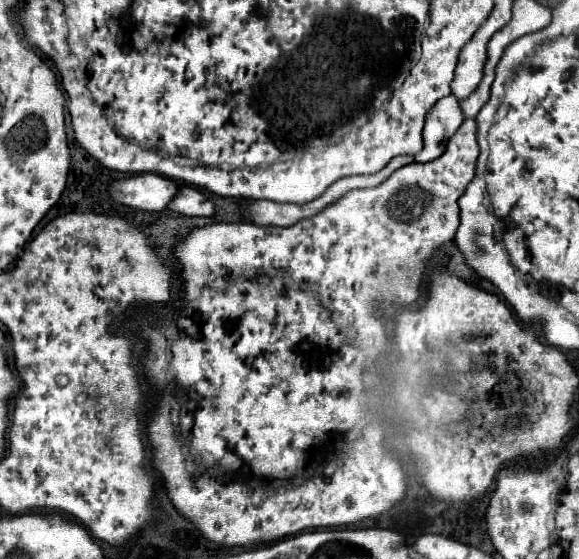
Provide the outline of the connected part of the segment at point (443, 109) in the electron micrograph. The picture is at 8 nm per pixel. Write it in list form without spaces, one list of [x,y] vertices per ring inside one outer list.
[[[449,95],[441,99],[437,107],[429,113],[429,119],[425,121],[423,127],[423,149],[415,155],[415,161],[427,163],[437,159],[445,147],[447,141],[455,135],[455,131],[461,127],[465,121],[463,111],[459,107],[459,99],[455,95]]]

